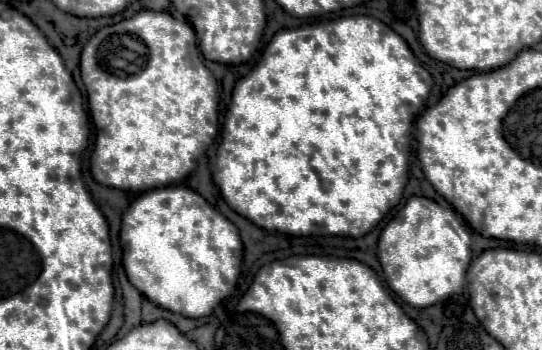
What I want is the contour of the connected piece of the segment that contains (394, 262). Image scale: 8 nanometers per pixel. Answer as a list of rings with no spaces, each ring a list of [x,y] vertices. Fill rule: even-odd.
[[[410,198],[404,210],[382,230],[378,242],[378,260],[388,286],[410,306],[428,308],[464,288],[470,266],[470,244],[444,222],[444,210],[424,198]]]

